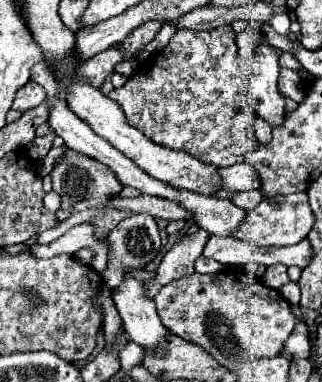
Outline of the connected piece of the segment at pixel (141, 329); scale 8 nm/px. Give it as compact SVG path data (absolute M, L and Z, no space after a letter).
M134 271L124 273L124 281L114 289L114 303L130 341L154 353L166 349L166 329L160 323L154 301L146 295L144 281L136 279Z

